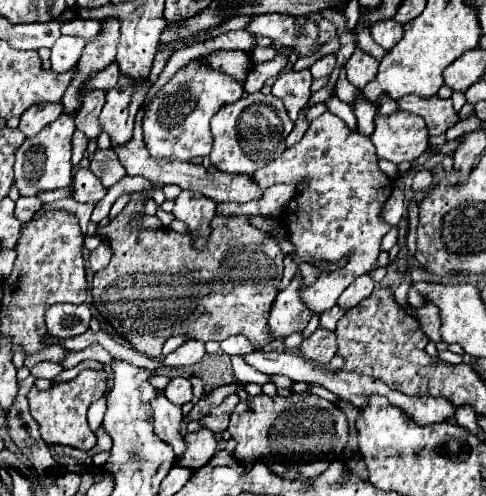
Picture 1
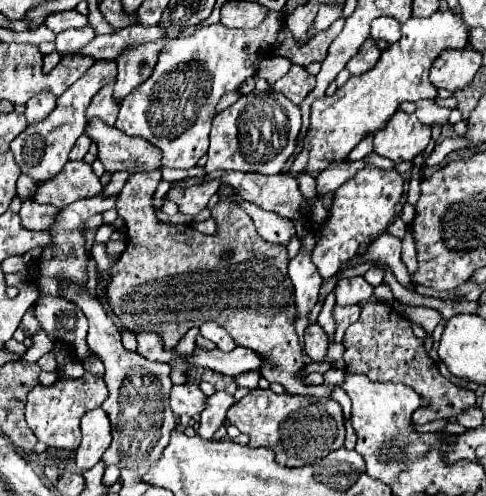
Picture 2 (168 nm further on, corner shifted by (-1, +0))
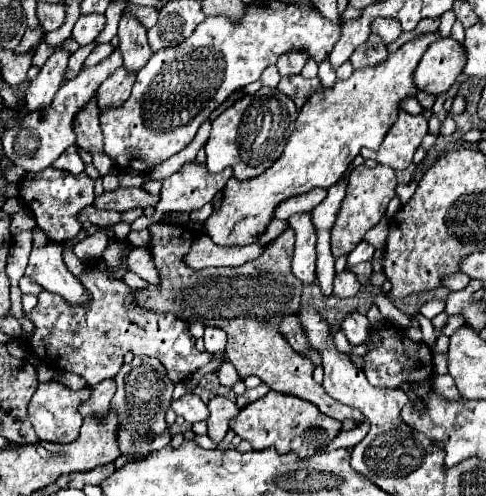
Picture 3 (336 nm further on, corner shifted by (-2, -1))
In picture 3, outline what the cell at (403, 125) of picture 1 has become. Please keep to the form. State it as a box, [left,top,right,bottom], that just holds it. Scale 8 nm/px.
[362,111,428,169]

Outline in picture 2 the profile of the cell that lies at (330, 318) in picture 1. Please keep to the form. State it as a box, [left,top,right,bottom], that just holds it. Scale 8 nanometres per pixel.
[333,304,361,342]

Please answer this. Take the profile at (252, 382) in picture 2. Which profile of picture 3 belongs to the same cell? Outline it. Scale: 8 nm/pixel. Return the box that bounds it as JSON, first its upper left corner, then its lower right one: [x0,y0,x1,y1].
[218,361,240,387]

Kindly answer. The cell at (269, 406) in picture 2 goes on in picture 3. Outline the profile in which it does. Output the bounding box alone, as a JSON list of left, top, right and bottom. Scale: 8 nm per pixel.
[230,391,342,457]

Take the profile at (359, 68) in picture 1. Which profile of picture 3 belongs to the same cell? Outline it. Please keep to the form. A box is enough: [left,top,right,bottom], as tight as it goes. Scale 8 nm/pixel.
[350,35,388,69]

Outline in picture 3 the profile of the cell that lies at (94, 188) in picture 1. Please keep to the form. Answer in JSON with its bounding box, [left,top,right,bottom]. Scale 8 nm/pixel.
[18,167,94,243]

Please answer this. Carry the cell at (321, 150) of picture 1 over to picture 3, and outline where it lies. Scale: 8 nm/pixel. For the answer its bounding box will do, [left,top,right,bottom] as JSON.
[332,165,396,257]

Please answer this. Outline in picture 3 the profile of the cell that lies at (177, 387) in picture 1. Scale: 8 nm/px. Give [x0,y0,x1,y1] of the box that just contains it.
[172,393,208,425]

